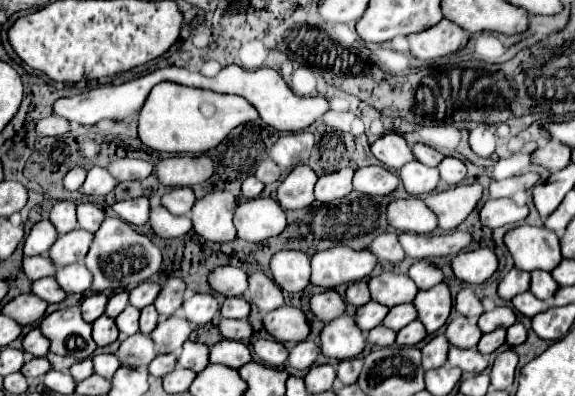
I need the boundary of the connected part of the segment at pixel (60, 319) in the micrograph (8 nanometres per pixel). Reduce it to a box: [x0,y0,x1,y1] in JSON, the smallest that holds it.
[40,307,98,361]

